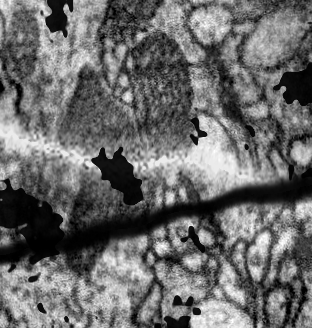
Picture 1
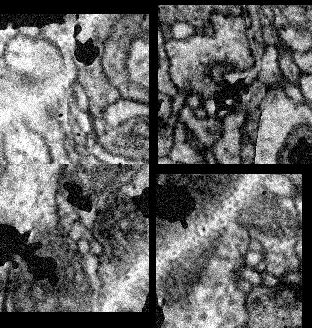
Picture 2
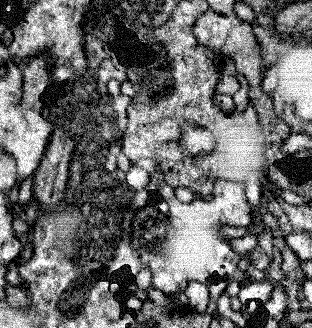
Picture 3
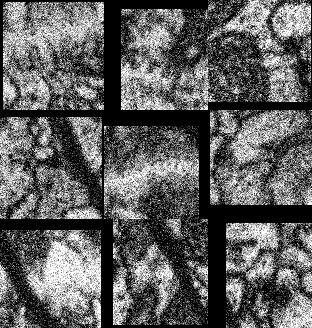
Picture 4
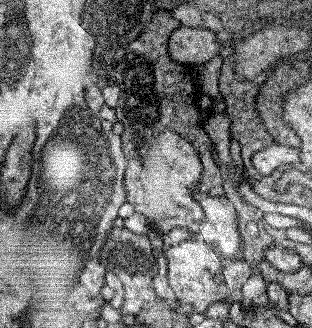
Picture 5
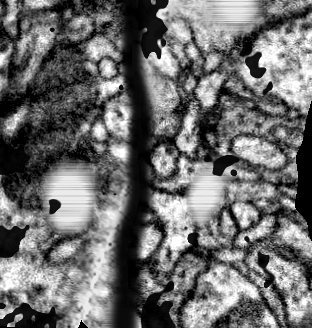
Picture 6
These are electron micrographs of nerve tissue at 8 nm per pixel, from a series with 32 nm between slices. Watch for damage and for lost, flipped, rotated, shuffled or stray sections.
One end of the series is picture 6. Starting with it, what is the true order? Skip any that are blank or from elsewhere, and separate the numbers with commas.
6, 3, 2, 5, 4, 1

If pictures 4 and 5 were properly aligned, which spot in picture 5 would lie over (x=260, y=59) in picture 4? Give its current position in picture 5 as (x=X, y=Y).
(x=156, y=81)

